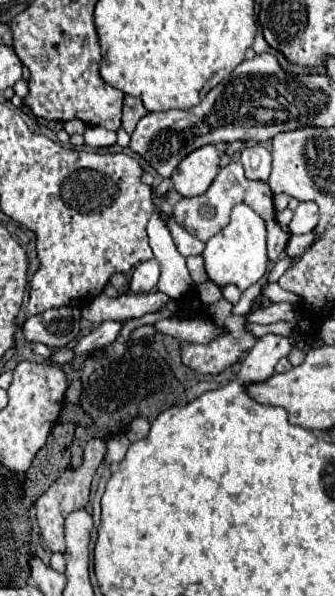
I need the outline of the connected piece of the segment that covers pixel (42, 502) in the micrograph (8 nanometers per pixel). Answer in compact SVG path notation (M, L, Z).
M89 440L85 446L85 454L83 454L83 464L79 468L67 468L65 472L61 472L61 476L49 486L49 490L37 498L35 502L35 510L37 510L37 524L41 528L41 536L43 542L49 546L49 550L53 552L65 552L65 536L63 536L63 520L69 512L85 508L85 504L89 502L89 490L91 490L91 480L93 474L97 472L99 464L103 462L107 452L107 444L105 440Z

